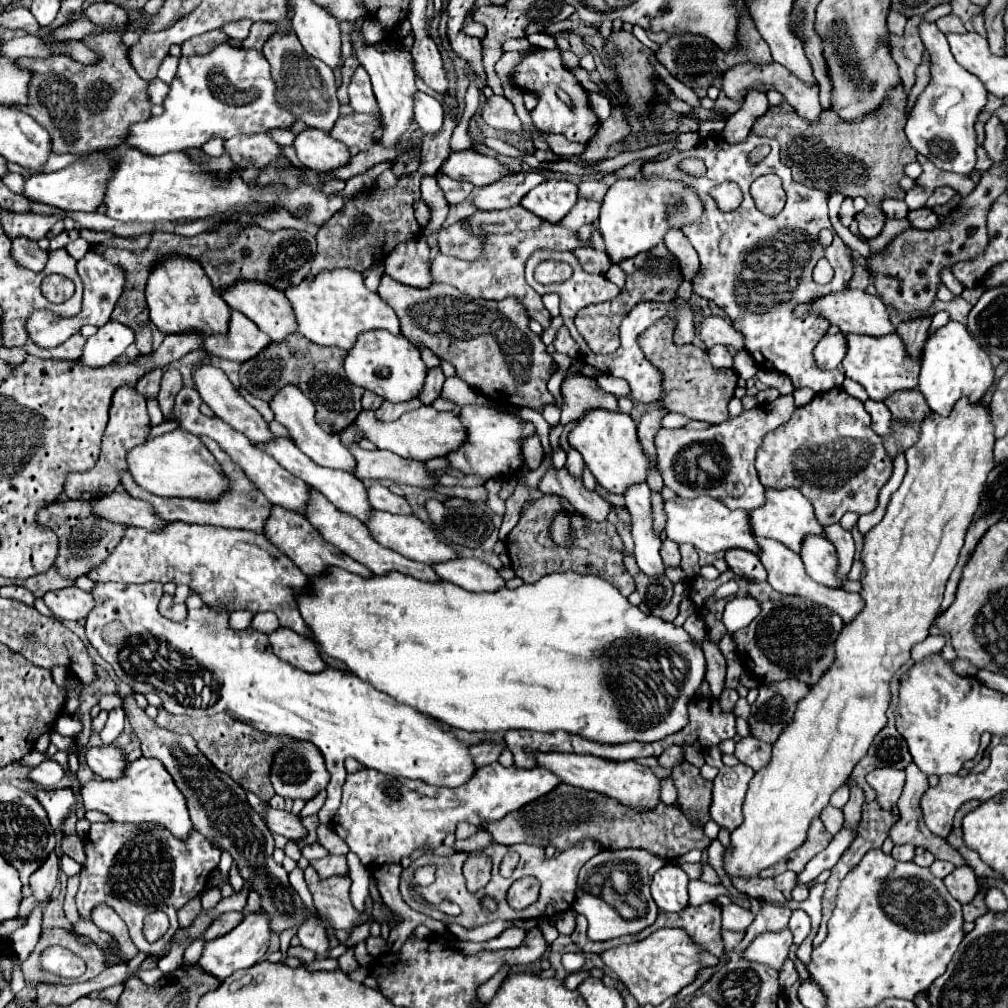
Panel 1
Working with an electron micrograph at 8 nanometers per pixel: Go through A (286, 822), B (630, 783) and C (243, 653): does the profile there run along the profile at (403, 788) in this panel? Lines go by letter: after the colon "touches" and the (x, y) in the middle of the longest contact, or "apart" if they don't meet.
A: apart
B: touches (550, 772)
C: touches (395, 776)

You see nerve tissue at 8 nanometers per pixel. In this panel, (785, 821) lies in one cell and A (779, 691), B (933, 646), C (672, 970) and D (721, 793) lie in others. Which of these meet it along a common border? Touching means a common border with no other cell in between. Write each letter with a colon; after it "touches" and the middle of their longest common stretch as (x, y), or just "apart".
A: touches (792, 715)
B: touches (915, 644)
C: apart
D: touches (743, 802)

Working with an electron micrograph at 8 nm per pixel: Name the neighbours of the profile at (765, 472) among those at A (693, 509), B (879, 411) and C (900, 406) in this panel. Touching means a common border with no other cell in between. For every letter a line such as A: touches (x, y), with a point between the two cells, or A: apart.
A: apart
B: touches (870, 422)
C: touches (886, 449)

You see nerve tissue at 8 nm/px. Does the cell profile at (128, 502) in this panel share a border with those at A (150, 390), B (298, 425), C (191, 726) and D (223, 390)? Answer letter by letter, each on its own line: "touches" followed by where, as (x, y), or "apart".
A: apart
B: apart
C: apart
D: apart

